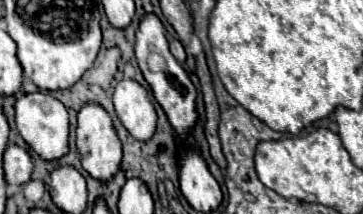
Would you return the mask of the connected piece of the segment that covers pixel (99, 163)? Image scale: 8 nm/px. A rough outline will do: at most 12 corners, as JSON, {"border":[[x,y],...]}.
{"border":[[100,103],[78,111],[82,167],[110,181],[122,143]]}

